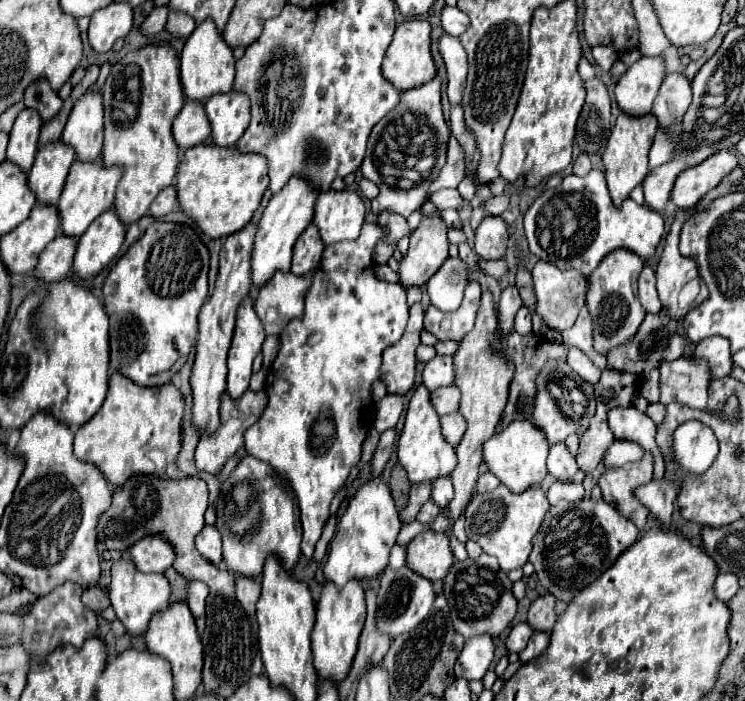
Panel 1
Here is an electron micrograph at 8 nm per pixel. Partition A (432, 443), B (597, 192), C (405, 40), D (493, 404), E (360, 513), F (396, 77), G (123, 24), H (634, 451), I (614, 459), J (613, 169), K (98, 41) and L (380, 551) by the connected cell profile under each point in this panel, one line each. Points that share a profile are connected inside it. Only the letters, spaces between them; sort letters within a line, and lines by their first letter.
A
B
C F
D
E L
G K
H I
J

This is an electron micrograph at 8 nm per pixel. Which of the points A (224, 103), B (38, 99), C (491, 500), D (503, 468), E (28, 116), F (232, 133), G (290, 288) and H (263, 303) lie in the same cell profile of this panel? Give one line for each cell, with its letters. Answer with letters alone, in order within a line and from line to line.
A F
B
C
D
E
G H

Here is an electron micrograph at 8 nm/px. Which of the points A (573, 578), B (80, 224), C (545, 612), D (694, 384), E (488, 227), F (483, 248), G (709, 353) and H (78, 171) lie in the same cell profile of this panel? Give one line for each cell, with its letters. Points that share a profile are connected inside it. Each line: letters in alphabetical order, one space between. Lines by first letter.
A
B H
C
D
E F
G

